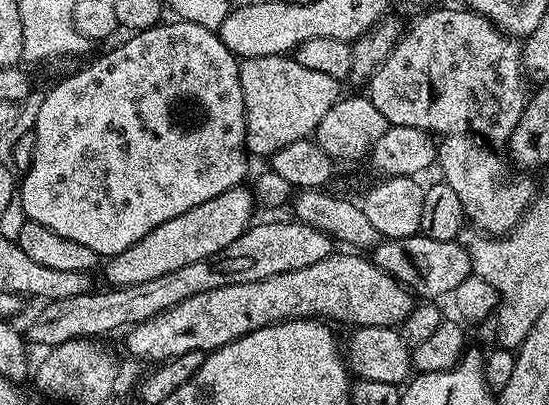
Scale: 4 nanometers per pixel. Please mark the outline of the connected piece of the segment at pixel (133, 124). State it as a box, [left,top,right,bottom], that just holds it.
[18,18,250,258]

